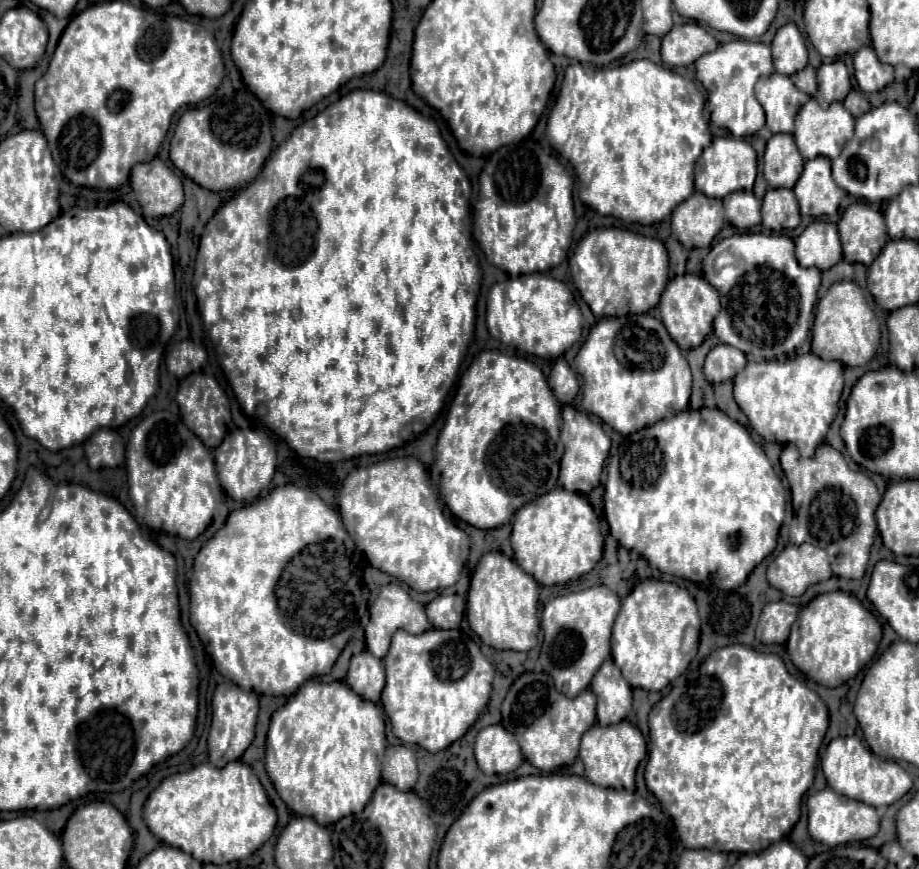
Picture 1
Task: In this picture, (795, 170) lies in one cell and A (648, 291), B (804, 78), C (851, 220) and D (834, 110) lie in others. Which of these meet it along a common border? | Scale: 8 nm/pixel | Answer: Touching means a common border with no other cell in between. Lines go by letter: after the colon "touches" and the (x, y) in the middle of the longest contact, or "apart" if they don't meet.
A: apart
B: apart
C: apart
D: touches (797, 147)

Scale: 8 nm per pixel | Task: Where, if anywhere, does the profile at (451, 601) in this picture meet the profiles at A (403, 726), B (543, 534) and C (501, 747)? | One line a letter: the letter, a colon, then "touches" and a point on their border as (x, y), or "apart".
A: touches (445, 629)
B: apart
C: apart

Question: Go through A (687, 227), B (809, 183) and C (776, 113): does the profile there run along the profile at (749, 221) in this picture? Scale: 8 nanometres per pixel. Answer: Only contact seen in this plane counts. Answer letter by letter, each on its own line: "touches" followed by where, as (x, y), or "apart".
A: touches (723, 210)
B: apart
C: apart

